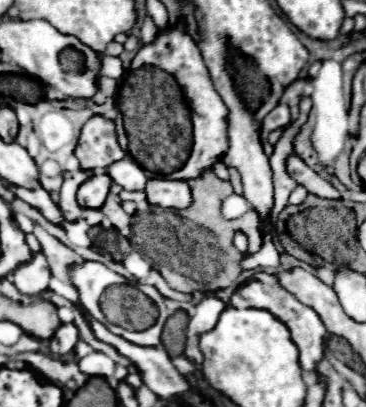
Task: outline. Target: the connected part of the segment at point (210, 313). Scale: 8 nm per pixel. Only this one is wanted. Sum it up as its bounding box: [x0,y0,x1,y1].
[185,296,227,362]

